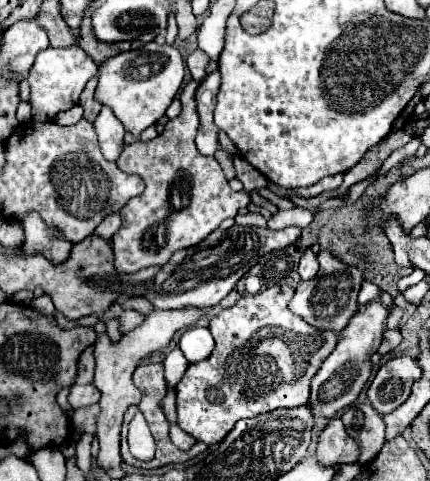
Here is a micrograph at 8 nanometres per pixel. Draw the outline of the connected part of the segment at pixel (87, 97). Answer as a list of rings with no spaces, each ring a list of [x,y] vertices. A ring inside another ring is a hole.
[[[94,76],[94,78],[86,84],[86,88],[84,88],[82,96],[80,96],[80,106],[84,108],[84,116],[86,116],[86,118],[96,118],[98,112],[100,112],[100,108],[102,108],[102,104],[94,98],[96,82],[98,82],[96,78],[98,78],[98,76]]]

